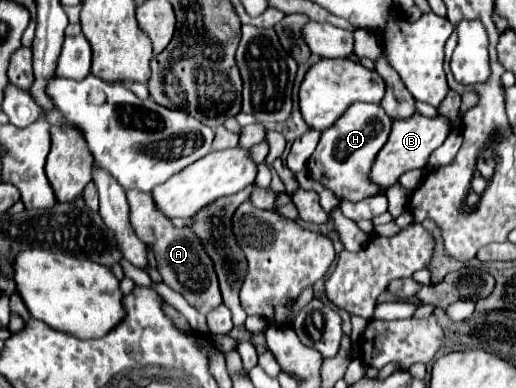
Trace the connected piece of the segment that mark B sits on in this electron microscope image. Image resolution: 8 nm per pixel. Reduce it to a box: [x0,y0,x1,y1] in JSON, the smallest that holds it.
[371,112,451,190]

